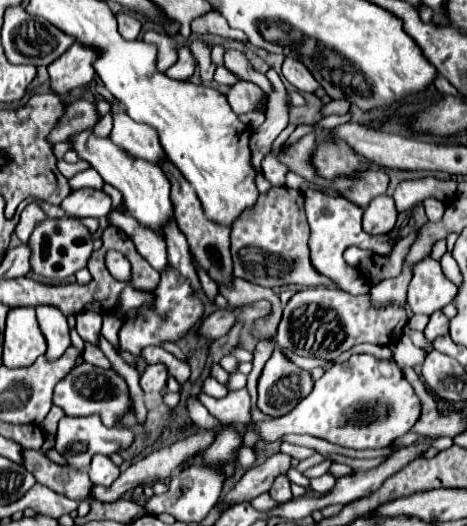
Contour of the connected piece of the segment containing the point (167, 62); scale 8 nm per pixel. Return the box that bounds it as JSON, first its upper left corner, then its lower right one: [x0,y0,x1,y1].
[144,30,178,72]

